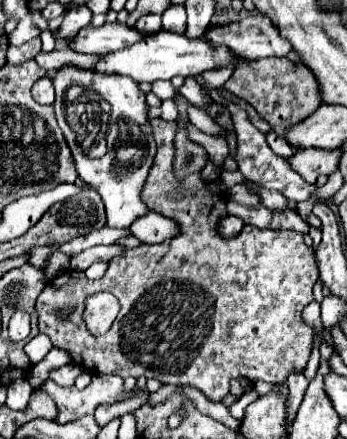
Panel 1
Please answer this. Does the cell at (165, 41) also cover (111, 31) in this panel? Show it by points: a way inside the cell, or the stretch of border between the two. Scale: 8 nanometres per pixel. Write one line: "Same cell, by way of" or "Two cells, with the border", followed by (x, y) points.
Two cells, with the border (103, 55), (108, 54), (108, 52), (115, 52), (116, 50), (130, 47), (132, 44), (138, 43), (140, 40), (143, 40), (144, 36)

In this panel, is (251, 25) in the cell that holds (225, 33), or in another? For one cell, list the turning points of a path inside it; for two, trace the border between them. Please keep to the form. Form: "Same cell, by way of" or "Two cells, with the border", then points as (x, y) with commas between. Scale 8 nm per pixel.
Same cell, by way of (243, 42)

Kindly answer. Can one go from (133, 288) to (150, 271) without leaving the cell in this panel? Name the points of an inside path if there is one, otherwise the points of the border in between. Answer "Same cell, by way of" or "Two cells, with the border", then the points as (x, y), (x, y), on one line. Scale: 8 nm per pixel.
Same cell, by way of (142, 280)

